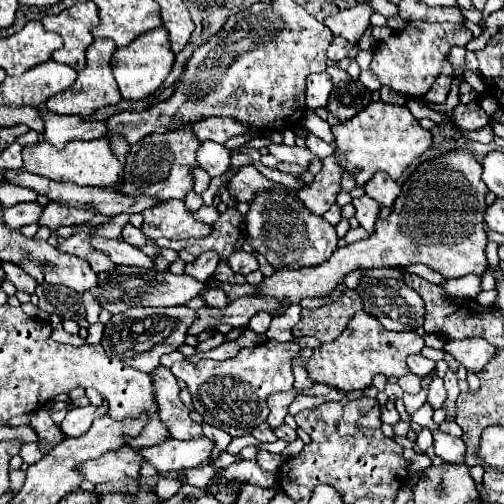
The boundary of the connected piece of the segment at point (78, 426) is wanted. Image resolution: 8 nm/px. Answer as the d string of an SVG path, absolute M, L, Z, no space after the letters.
M87 405L87 407L73 407L69 411L69 415L65 417L61 431L71 437L71 435L83 435L83 431L87 431L87 427L91 425L91 421L99 415L105 415L107 407L105 405Z

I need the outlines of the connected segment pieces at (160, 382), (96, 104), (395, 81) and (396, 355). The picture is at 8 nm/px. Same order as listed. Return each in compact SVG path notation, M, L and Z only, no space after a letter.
M155 367L151 373L153 389L159 399L159 413L163 415L163 421L167 423L167 429L171 429L171 437L189 441L201 435L201 425L191 421L189 409L179 399L179 385L175 375L169 371L169 367Z
M95 39L93 45L87 49L87 67L83 73L79 73L77 81L63 93L57 93L45 101L45 107L59 115L81 115L89 117L95 109L117 105L121 101L119 87L115 83L115 77L111 73L111 57L115 53L115 43L111 39Z
M407 23L407 29L393 33L375 47L369 69L379 77L381 85L387 85L389 89L399 91L411 99L419 99L439 77L441 63L449 55L449 49L453 45L467 45L471 37L473 33L459 23Z
M359 311L335 341L313 349L313 355L307 361L305 369L311 381L325 383L329 387L349 393L355 389L371 387L377 373L383 373L387 377L403 377L405 373L409 373L405 359L413 353L419 353L423 347L423 337L416 331L387 331L375 317Z

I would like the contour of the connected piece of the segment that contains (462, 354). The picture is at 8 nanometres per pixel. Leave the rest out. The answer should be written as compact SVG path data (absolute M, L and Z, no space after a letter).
M463 339L445 343L443 349L471 373L479 373L495 355L495 347L491 347L491 343L487 343L485 339Z

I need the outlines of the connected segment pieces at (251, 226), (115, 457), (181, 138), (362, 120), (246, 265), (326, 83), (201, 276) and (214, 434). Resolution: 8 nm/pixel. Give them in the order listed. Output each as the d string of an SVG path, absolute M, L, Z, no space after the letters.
M257 191L249 203L249 215L245 215L247 239L255 253L261 253L273 267L301 269L313 267L331 257L337 249L335 227L323 217L313 215L301 201L293 199L289 193L281 191Z
M125 445L117 451L107 451L99 459L83 463L79 473L83 475L83 479L87 479L95 485L121 479L123 475L139 477L141 461L143 461L143 457L139 455L139 449Z
M189 125L179 131L169 131L163 135L147 135L147 139L135 143L129 155L125 157L125 175L117 191L125 195L149 195L157 197L159 201L183 199L193 189L191 167L197 165L195 159L197 147L199 141L193 137Z
M371 101L363 111L359 111L359 115L335 123L331 131L333 131L331 145L335 153L341 153L337 161L343 167L343 171L353 175L357 185L365 185L377 171L387 171L391 177L401 177L403 171L431 147L431 133L417 123L417 119L411 115L411 111L405 105L385 105L383 101Z
M239 251L239 253L231 255L231 259L227 263L233 271L237 271L241 275L249 275L251 271L255 271L259 267L257 257L253 253L245 253L245 251Z
M315 73L307 77L307 87L305 87L305 107L307 109L317 109L317 107L325 107L327 99L331 95L333 83L331 77L327 73Z
M203 253L203 255L199 255L195 259L195 263L187 263L187 267L185 267L183 273L191 275L197 281L209 281L209 277L213 275L213 271L215 271L215 267L217 267L219 261L221 261L219 255L215 255L215 253Z
M203 423L203 435L205 435L207 439L211 439L211 441L213 441L213 447L219 449L219 451L227 449L227 445L231 443L231 437L229 437L225 431L219 431L219 429L211 427L209 423Z

